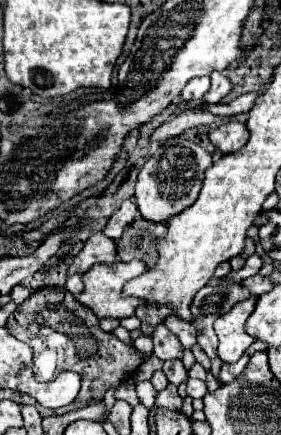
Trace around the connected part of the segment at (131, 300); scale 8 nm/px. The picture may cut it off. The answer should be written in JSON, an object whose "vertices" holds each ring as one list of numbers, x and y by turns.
{"vertices":[[143,261,109,263,109,265,107,265,107,263,99,263,99,265,93,265,93,267,83,275,83,285,85,285,85,289,77,295,77,301,79,301,81,305,85,305,87,309,91,309,99,319,103,319,103,317,113,317,113,319,131,317,131,315,135,315,135,309,137,309,139,305,143,305,145,301,137,301,135,297,121,297,121,289,123,289,123,285,125,285,129,279,133,279,133,277,145,273,145,271,147,271,147,267,145,267]]}

